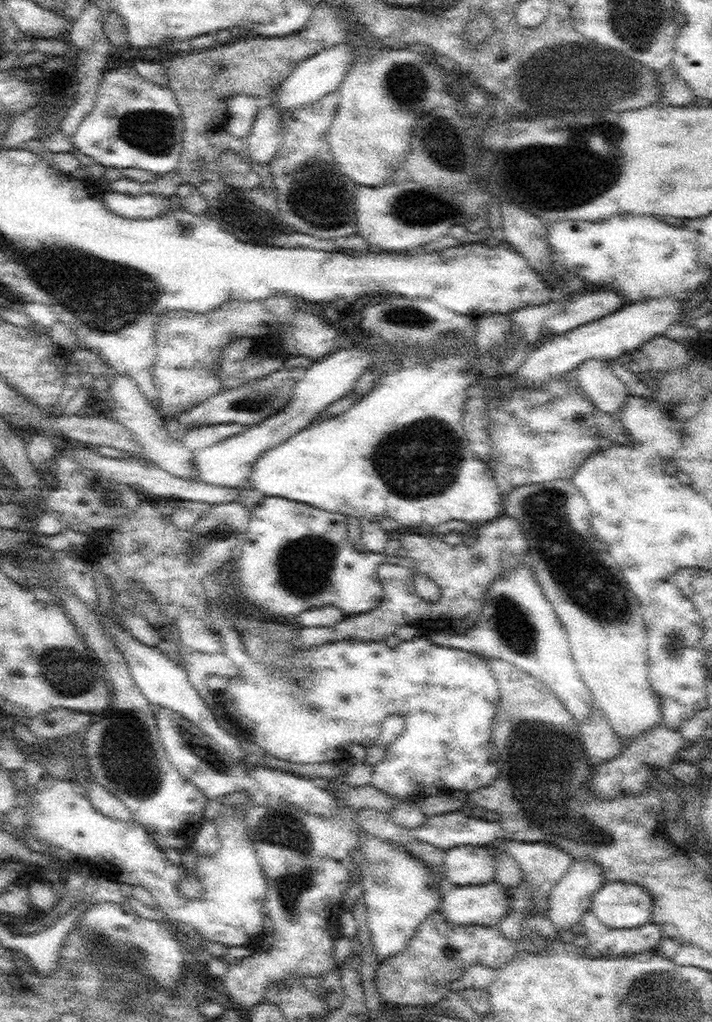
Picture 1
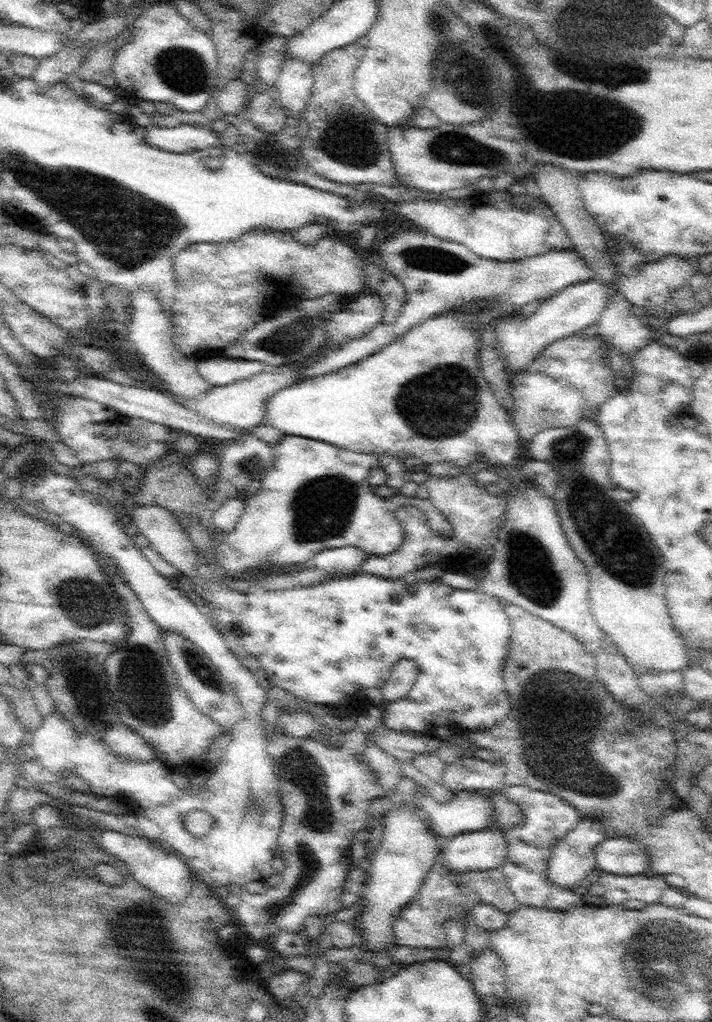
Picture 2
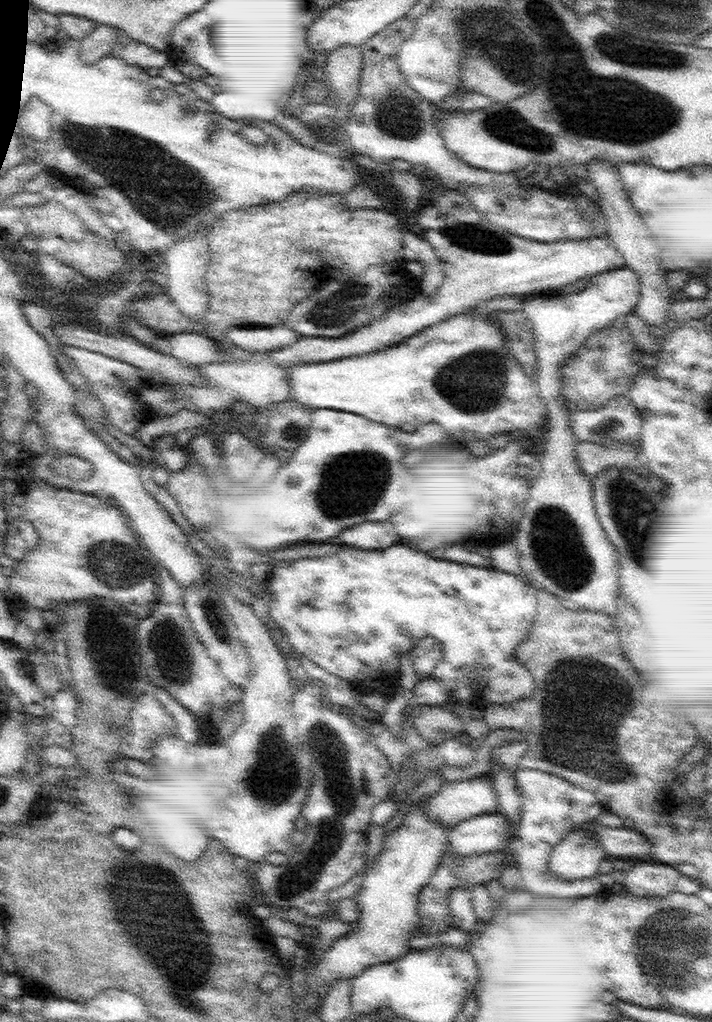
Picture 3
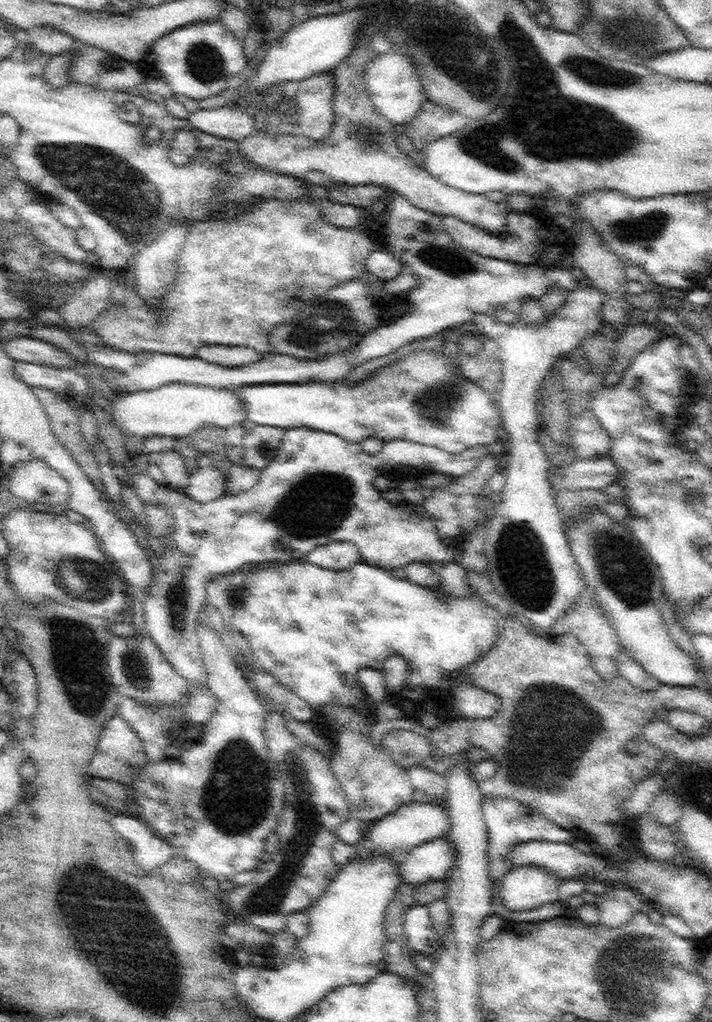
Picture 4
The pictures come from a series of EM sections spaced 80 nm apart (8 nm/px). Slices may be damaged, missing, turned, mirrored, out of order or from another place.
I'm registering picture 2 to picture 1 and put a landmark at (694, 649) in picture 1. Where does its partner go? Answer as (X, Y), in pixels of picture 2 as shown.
(711, 599)

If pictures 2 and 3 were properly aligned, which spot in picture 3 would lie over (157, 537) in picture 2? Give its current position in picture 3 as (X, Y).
(187, 503)

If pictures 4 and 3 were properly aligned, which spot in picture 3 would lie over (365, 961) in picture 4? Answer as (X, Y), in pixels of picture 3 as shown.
(404, 941)

